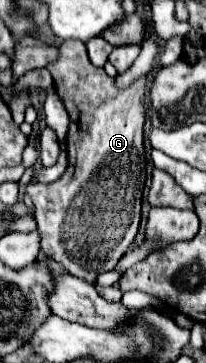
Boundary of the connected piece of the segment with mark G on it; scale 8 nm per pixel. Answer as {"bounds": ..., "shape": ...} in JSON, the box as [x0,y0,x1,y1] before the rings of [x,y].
{"bounds":[27,39,145,283],"shape":[[[67,39],[59,45],[57,61],[49,63],[47,69],[53,75],[59,97],[63,99],[67,113],[71,117],[69,133],[67,133],[67,151],[69,151],[69,167],[61,179],[55,183],[29,183],[27,193],[35,205],[35,221],[37,231],[41,235],[41,251],[63,265],[63,269],[87,283],[95,283],[99,273],[113,269],[119,259],[125,255],[129,245],[135,241],[139,231],[141,217],[141,195],[145,187],[145,147],[143,147],[143,123],[145,123],[145,107],[143,107],[143,91],[145,77],[137,79],[125,91],[117,91],[113,79],[91,65],[87,57],[87,49],[83,41]]]}

